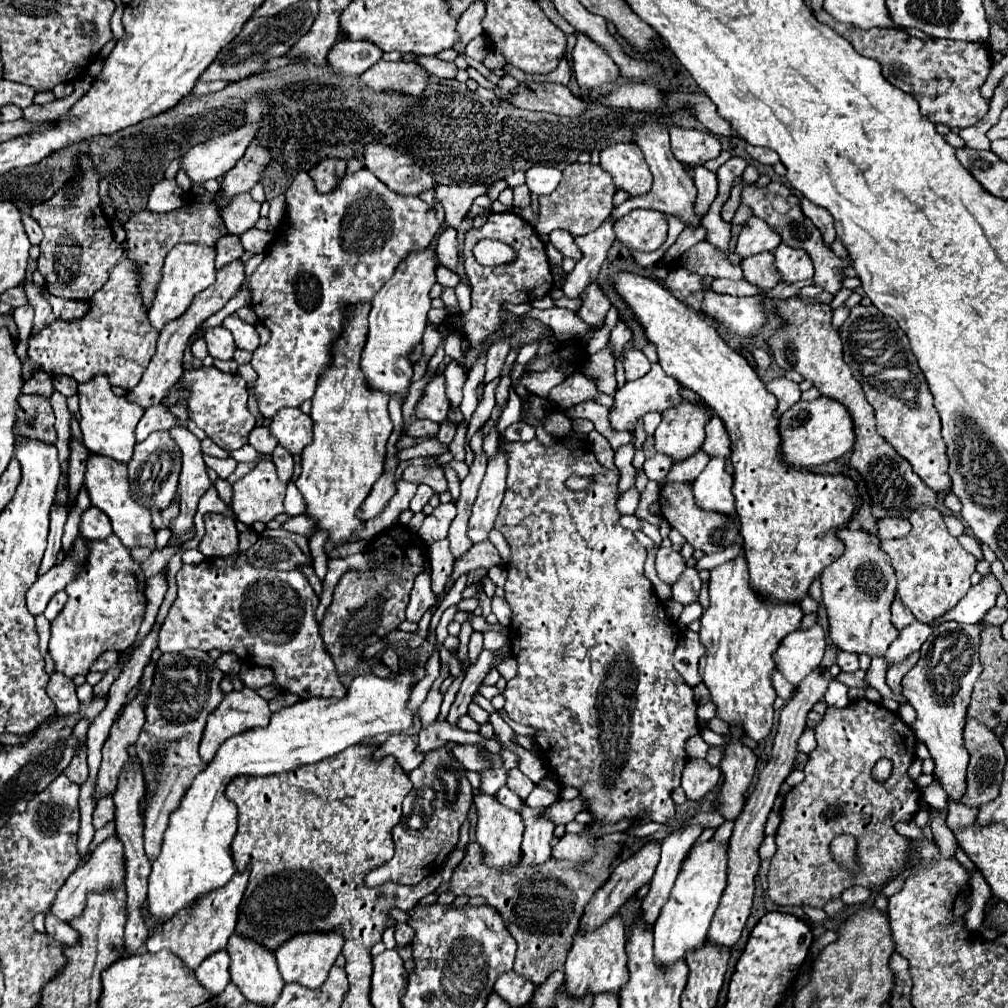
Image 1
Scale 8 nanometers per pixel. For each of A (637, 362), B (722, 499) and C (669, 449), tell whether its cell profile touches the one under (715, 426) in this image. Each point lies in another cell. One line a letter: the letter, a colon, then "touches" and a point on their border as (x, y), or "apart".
A: apart
B: touches (719, 455)
C: touches (704, 430)

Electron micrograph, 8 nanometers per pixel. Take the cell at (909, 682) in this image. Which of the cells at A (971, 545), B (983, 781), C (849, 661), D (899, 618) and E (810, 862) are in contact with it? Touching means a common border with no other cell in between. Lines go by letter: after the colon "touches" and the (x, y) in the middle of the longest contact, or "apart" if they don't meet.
A: apart
B: touches (968, 761)
C: apart
D: apart
E: touches (913, 733)

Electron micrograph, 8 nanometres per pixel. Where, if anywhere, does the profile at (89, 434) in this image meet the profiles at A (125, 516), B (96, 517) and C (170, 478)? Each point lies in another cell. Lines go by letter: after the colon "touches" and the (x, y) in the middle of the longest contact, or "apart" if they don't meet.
A: touches (110, 458)
B: apart
C: touches (133, 453)

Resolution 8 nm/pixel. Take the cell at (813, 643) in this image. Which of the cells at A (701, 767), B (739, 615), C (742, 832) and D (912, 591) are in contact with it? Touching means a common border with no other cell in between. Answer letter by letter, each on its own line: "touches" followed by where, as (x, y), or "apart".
A: apart
B: touches (779, 644)
C: touches (806, 675)
D: apart

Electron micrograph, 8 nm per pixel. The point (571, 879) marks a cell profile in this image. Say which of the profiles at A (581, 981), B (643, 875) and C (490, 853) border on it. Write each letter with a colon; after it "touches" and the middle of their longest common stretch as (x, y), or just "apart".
A: touches (570, 947)
B: touches (607, 880)
C: touches (492, 865)

